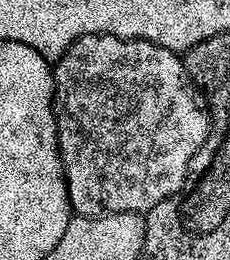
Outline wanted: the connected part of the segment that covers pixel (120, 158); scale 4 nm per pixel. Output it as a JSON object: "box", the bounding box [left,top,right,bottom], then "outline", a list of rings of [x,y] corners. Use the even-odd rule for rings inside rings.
{"box":[53,33,211,217],"outline":[[[110,33],[83,35],[78,41],[71,43],[69,50],[53,65],[53,113],[57,116],[57,146],[65,172],[69,207],[74,214],[82,217],[101,217],[105,213],[148,213],[151,207],[155,207],[155,203],[163,203],[163,199],[181,190],[191,159],[199,151],[199,147],[203,147],[211,132],[211,118],[206,102],[178,54],[150,41],[123,39]]]}

